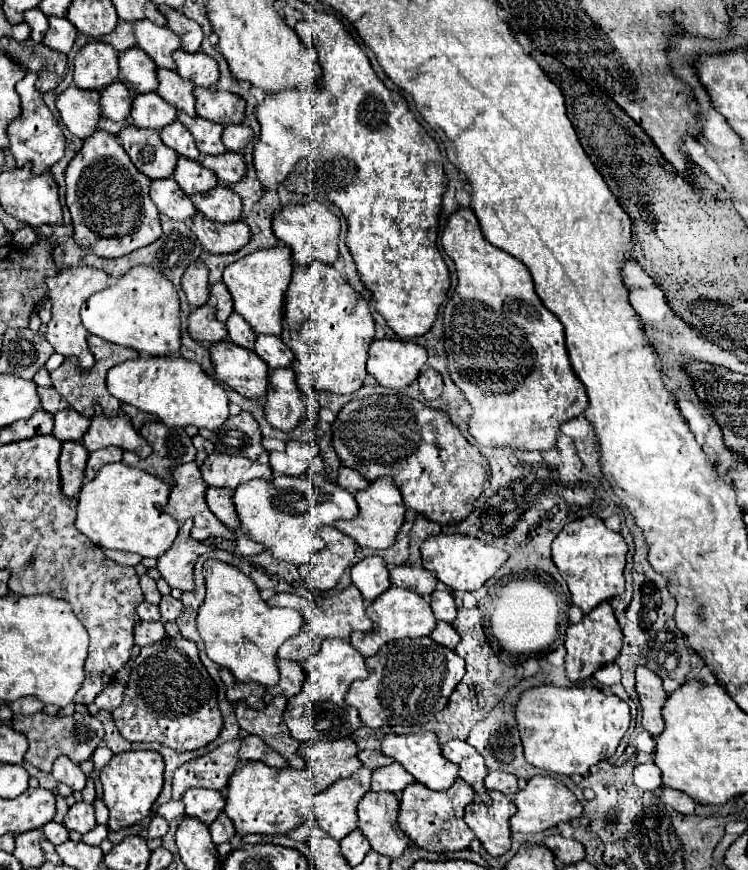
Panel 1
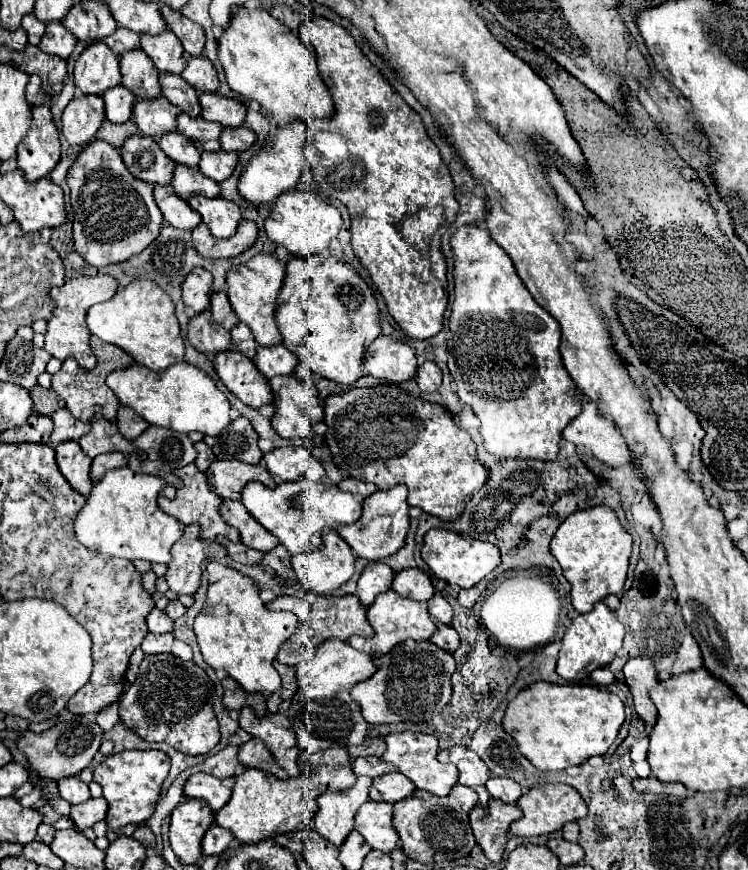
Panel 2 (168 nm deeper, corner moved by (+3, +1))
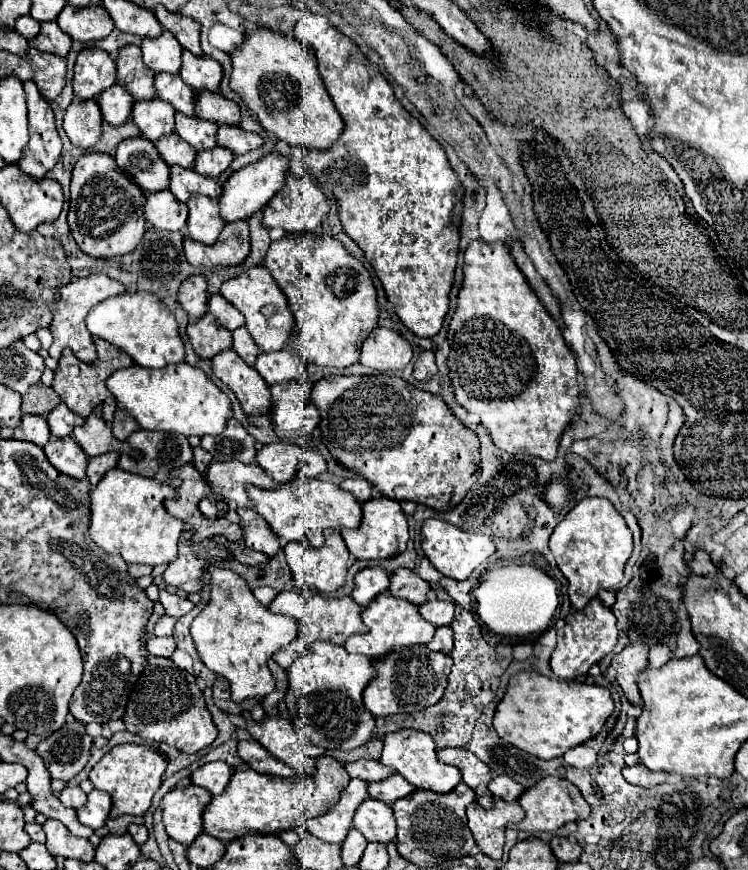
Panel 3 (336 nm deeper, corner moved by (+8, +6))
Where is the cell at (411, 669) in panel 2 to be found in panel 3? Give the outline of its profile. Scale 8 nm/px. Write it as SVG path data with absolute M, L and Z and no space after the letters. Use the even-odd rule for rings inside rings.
M442 626L442 628L436 628L436 634L428 646L400 648L380 658L376 662L376 678L364 690L364 706L374 716L390 716L390 714L424 710L440 702L448 684L448 674L452 666L452 658L448 656L452 650L452 642L454 642L452 628Z

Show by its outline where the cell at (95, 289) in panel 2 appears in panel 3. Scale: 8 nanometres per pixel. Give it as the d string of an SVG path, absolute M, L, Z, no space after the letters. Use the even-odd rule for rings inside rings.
M92 274L92 276L86 276L86 278L74 278L70 284L62 286L60 288L60 300L54 302L50 308L52 308L52 324L50 324L50 332L54 336L54 342L50 346L50 356L52 358L60 358L62 356L62 350L64 348L72 348L72 352L76 354L78 360L82 362L94 362L96 360L96 348L94 348L94 342L92 342L92 334L88 332L86 328L86 316L88 312L100 304L102 300L106 298L112 298L112 296L118 296L118 294L124 294L126 288L118 282L118 280L110 280L108 276L104 274Z

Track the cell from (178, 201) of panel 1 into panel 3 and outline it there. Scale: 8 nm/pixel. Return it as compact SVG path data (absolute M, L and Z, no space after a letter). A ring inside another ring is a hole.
M170 190L152 192L146 194L146 206L144 206L144 218L148 224L152 224L158 230L176 232L186 226L188 208L186 204L180 204Z

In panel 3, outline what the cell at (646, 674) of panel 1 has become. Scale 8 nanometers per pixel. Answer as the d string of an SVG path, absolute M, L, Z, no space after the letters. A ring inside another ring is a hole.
M630 642L620 654L612 658L612 668L616 670L616 680L624 690L624 696L634 706L642 706L640 690L636 686L636 676L648 666L648 646L646 642Z

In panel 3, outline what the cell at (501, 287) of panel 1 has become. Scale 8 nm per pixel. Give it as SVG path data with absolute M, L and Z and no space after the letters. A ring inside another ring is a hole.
M472 240L468 244L464 254L464 282L458 294L456 314L448 326L448 342L452 348L448 368L456 400L468 412L480 416L480 422L490 432L494 444L508 454L526 452L542 460L554 460L560 436L580 406L576 358L566 346L560 326L534 294L502 242L484 244L482 240Z

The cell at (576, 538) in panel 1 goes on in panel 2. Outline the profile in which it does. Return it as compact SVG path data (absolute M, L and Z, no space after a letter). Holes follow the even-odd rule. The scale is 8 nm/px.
M599 505L571 513L551 539L551 555L559 561L565 579L571 583L571 601L579 613L591 611L597 601L619 593L625 585L631 535L621 527L613 509Z

